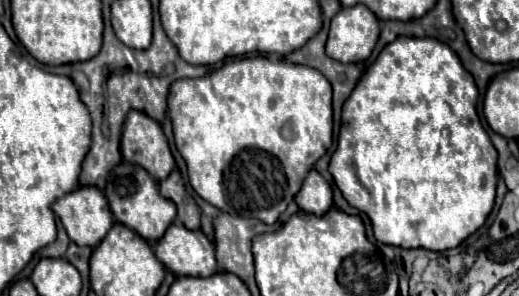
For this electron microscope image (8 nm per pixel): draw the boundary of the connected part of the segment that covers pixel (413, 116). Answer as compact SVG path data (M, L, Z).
M400 36L392 44L388 44L376 58L376 62L366 70L366 74L360 78L356 88L352 90L350 98L344 102L342 108L342 122L340 122L340 136L338 136L338 148L332 154L330 160L330 174L340 188L342 196L346 202L360 212L366 212L368 218L372 220L374 228L374 238L382 244L390 246L400 246L400 248L426 248L434 252L444 252L450 248L460 246L470 234L474 234L490 216L494 208L494 198L496 198L496 182L498 182L498 152L492 146L486 130L480 124L478 112L476 112L476 100L478 100L478 88L468 70L464 70L462 62L458 56L446 46L440 44L432 38L406 38Z

